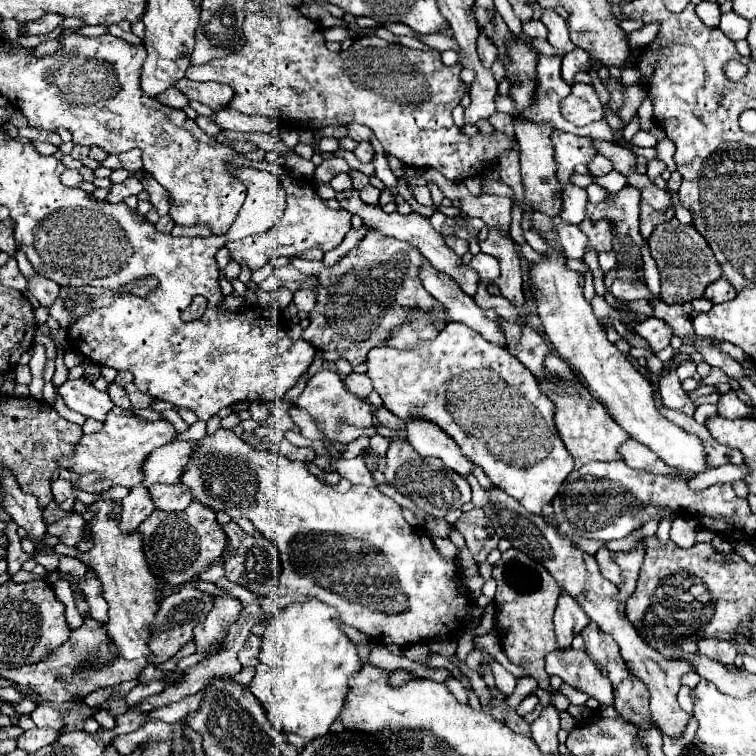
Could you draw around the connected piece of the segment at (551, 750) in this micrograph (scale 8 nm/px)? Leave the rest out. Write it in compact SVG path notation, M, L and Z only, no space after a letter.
M550 704L542 710L542 714L532 722L532 740L538 744L538 748L544 754L556 754L558 752L558 730L560 730L560 720L558 720L558 710Z

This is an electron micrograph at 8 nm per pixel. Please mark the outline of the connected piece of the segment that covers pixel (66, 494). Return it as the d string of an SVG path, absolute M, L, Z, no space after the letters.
M56 480L52 484L52 494L54 494L54 500L56 504L62 508L62 510L72 510L74 506L74 494L72 494L72 488L70 488L70 482L68 480Z

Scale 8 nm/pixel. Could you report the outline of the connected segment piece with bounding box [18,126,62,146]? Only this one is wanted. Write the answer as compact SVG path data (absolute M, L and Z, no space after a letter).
M24 126L18 130L20 136L24 138L30 138L30 140L40 140L40 142L50 142L54 146L60 146L62 140L56 132L46 132L46 130L40 130L40 128L32 128L32 126Z

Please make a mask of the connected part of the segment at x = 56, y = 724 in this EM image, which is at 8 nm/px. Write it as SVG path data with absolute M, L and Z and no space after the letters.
M38 704L36 710L30 714L34 724L38 728L42 726L48 726L48 728L54 728L54 730L62 730L64 728L64 712L56 706L48 706L48 704Z

